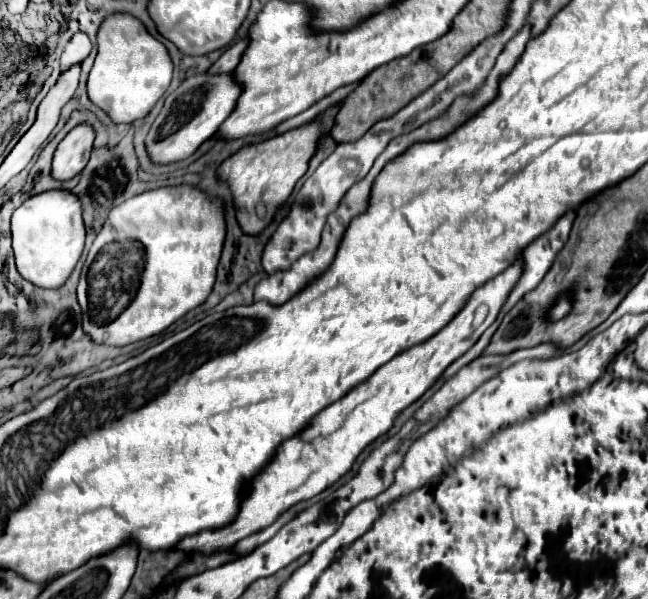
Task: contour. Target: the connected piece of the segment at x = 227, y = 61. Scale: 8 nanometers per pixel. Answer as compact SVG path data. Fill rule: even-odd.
M242 38L236 44L228 46L224 50L224 54L212 64L212 68L208 72L232 72L238 66L238 62L240 62L246 46L248 46L248 38Z

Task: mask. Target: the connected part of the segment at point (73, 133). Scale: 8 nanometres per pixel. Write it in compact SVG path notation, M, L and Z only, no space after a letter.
M92 124L74 126L54 152L52 176L56 180L70 180L76 174L80 174L90 158L92 142L94 142Z

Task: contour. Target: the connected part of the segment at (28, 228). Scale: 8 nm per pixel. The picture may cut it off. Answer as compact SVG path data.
M48 190L28 198L12 214L12 248L16 256L18 272L40 288L58 288L62 286L76 262L80 260L84 248L84 220L82 204L68 190Z

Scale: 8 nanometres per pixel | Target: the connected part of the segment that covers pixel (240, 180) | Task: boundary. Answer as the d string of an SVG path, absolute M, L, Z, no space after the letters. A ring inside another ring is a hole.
M342 102L334 104L330 110L318 114L314 120L294 130L288 130L258 144L242 146L234 156L222 162L222 166L218 168L218 178L228 182L234 196L238 224L246 234L260 234L272 222L276 206L280 206L292 194L294 184L306 174L308 162L316 154L320 138L330 134L340 106Z

